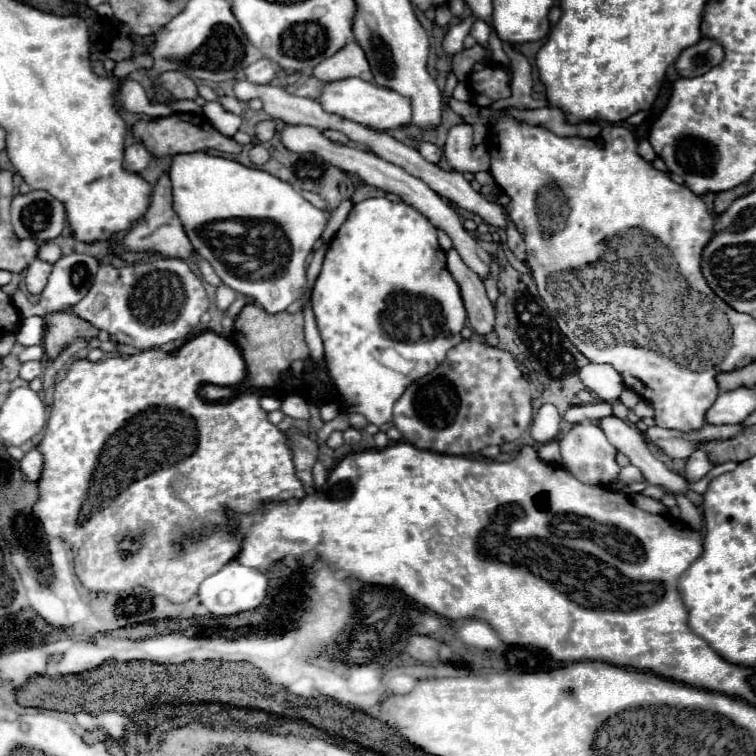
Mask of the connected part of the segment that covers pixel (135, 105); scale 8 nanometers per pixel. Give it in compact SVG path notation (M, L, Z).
M125 81L117 93L121 107L125 107L131 113L145 113L149 117L167 117L173 111L169 109L169 105L163 103L151 103L145 95L145 89L137 83L137 81Z

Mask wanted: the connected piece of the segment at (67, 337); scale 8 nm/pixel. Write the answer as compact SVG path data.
M61 311L45 317L45 353L47 359L55 359L73 339L77 337L97 337L97 327L85 323L81 317Z

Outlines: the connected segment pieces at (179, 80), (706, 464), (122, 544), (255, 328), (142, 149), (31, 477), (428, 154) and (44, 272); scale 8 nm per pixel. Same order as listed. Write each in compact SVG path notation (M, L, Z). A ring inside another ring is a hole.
M167 71L159 77L161 87L171 93L175 99L197 99L199 91L193 79L189 79L185 73L181 71Z
M699 449L699 451L695 451L695 453L687 459L685 477L687 477L687 481L693 483L693 481L699 481L703 475L707 475L711 469L713 469L713 463L711 463L707 451Z
M125 535L125 537L117 543L117 549L119 549L119 555L121 555L121 557L129 557L129 555L137 553L139 547L141 547L141 541L135 539L133 535Z
M245 305L241 313L235 319L233 325L233 341L241 349L243 359L247 361L249 377L247 377L247 387L273 387L279 371L289 369L289 365L297 359L307 359L309 349L303 339L303 315L267 315L255 305ZM299 333L299 335L297 335Z
M135 141L133 145L125 149L125 169L127 171L141 173L149 165L149 159L151 159L151 153L141 141Z
M37 449L29 451L21 461L19 461L19 469L23 473L23 479L27 483L37 483L41 479L41 471L43 471L43 457Z
M421 143L421 147L419 147L419 153L429 161L429 163L439 163L439 159L441 159L441 155L443 155L443 149L441 147L437 147L437 145L433 145L433 143Z
M35 259L25 275L25 283L27 283L27 291L33 295L39 295L45 289L45 283L49 279L49 271L53 271L51 263L45 263L41 259Z

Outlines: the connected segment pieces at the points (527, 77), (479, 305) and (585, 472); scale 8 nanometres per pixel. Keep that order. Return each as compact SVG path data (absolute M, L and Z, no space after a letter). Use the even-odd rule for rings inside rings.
M509 43L503 45L505 53L511 59L511 69L513 69L513 83L511 83L511 95L503 101L493 102L486 109L501 110L507 107L515 107L517 109L537 109L548 106L546 98L534 99L531 97L531 89L533 89L533 81L531 81L531 65L527 63L527 59L517 53Z
M455 249L447 251L447 271L453 275L455 283L459 285L465 309L467 309L467 319L469 327L477 335L487 335L493 331L495 323L495 307L491 305L483 281L463 263L459 253Z
M577 423L569 433L565 433L561 439L561 465L573 473L579 481L587 485L609 485L619 475L619 465L615 461L617 449L607 441L605 433L597 425L589 423Z

